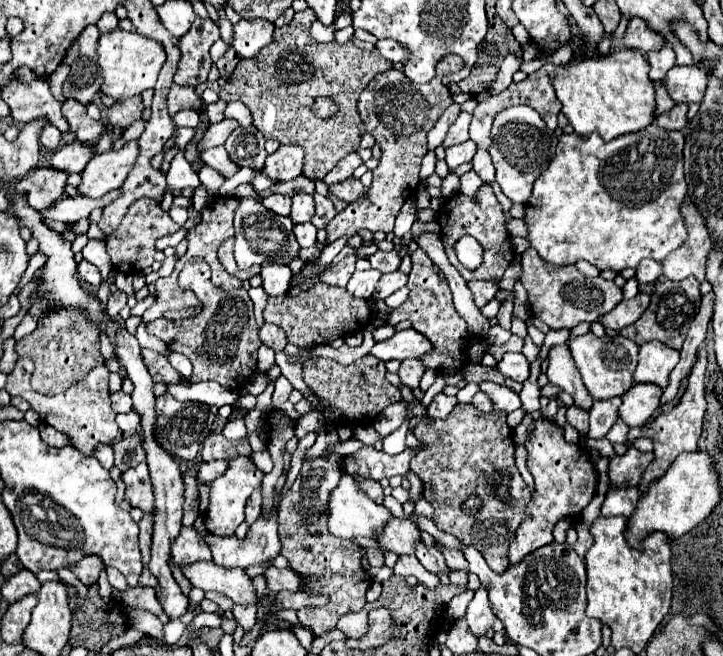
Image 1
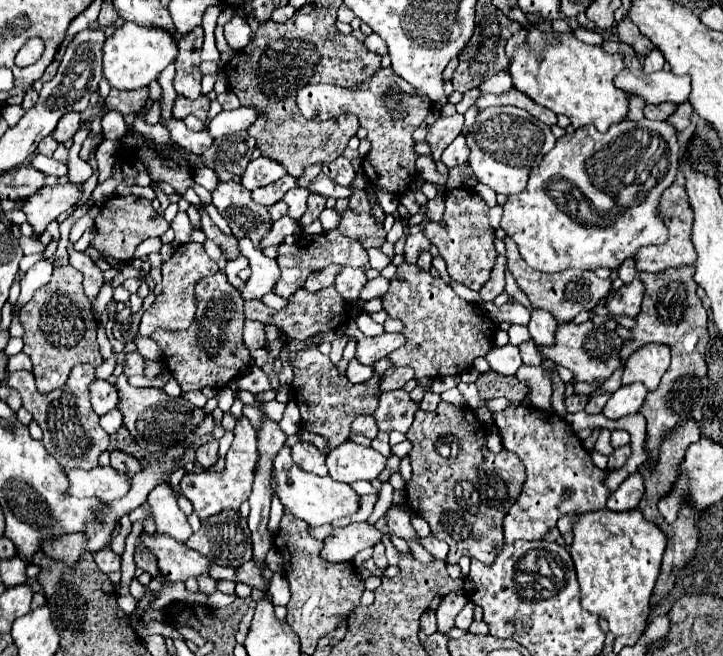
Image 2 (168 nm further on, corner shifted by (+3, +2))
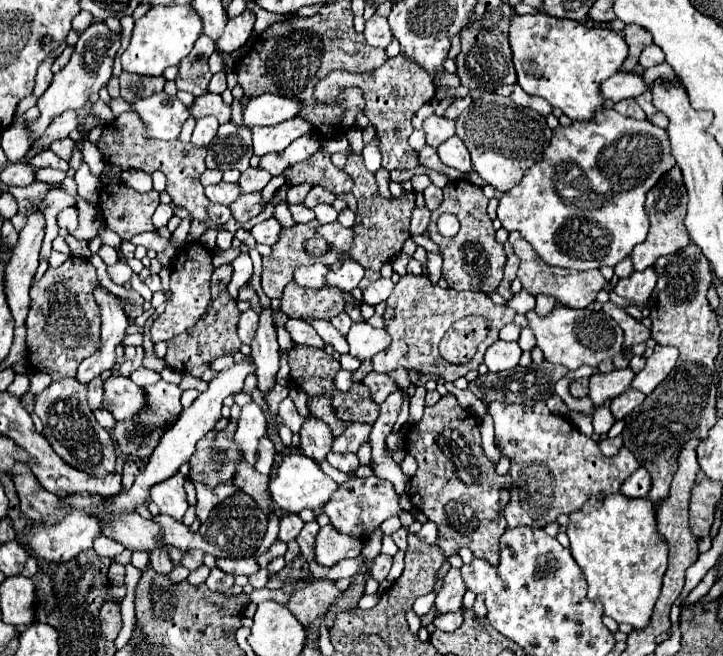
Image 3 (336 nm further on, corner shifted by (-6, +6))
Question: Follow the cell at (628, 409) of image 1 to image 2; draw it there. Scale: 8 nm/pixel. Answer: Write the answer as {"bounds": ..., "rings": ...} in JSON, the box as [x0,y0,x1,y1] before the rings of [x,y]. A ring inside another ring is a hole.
{"bounds":[603,384,647,418],"rings":[[[631,384],[631,386],[621,386],[605,404],[603,414],[607,418],[623,418],[629,414],[639,414],[645,398],[647,398],[647,390],[643,384]]]}

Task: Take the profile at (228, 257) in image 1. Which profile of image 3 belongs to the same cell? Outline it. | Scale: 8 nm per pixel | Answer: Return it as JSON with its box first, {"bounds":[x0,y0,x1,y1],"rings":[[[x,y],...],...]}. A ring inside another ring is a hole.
{"bounds":[96,112,218,228],"rings":[[[124,112],[114,118],[112,124],[106,124],[102,130],[100,140],[96,142],[98,150],[102,152],[104,160],[110,164],[120,166],[122,170],[142,170],[146,174],[152,174],[154,170],[160,170],[166,174],[168,186],[166,192],[172,196],[172,202],[176,206],[182,206],[190,212],[190,218],[198,218],[206,222],[210,228],[218,228],[218,224],[210,222],[206,216],[208,198],[204,196],[204,186],[200,184],[200,174],[206,170],[204,158],[206,150],[198,148],[194,144],[184,144],[178,140],[172,142],[148,142],[142,138],[142,122],[134,112]]]}

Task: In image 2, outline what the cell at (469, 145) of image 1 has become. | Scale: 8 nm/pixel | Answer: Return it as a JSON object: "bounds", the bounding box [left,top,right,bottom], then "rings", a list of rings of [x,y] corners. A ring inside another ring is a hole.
{"bounds":[441,136,467,168],"rings":[[[457,136],[447,148],[445,152],[441,154],[441,162],[447,166],[447,168],[453,168],[453,166],[459,166],[463,162],[467,162],[467,142],[465,142],[465,136]]]}

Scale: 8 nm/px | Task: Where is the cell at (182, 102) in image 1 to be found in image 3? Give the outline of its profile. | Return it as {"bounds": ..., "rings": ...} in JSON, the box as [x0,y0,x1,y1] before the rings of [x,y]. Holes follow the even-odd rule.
{"bounds":[190,94,230,124],"rings":[[[202,94],[194,100],[194,106],[190,108],[190,114],[194,118],[202,118],[202,116],[216,116],[220,124],[226,124],[230,120],[230,104],[226,104],[222,100],[222,96],[218,94]]]}

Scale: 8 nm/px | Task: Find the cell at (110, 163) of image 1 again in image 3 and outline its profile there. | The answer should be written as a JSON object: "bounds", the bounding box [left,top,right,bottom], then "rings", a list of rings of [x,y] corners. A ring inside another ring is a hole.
{"bounds":[6,212,44,326],"rings":[[[34,212],[28,216],[18,244],[6,264],[6,300],[16,326],[22,326],[30,308],[30,286],[38,268],[38,254],[44,238],[44,214]]]}

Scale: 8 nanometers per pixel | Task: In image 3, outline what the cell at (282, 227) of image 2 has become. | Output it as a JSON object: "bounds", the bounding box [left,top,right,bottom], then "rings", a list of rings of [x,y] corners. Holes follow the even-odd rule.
{"bounds":[252,218,280,246],"rings":[[[268,218],[268,220],[264,220],[264,222],[260,222],[260,224],[256,224],[254,228],[252,228],[252,236],[254,236],[254,240],[258,242],[258,244],[268,244],[268,246],[272,246],[272,244],[276,244],[278,242],[278,236],[280,236],[280,222],[276,220],[276,218]]]}

